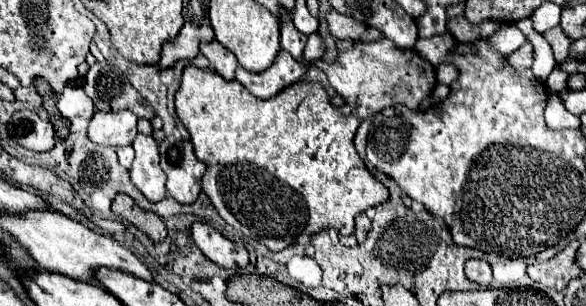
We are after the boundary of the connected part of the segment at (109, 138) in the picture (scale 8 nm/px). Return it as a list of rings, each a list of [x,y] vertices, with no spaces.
[[[96,111],[88,127],[88,137],[92,143],[98,145],[110,145],[110,147],[132,145],[136,137],[136,121],[138,121],[136,115],[130,111],[120,113]]]

